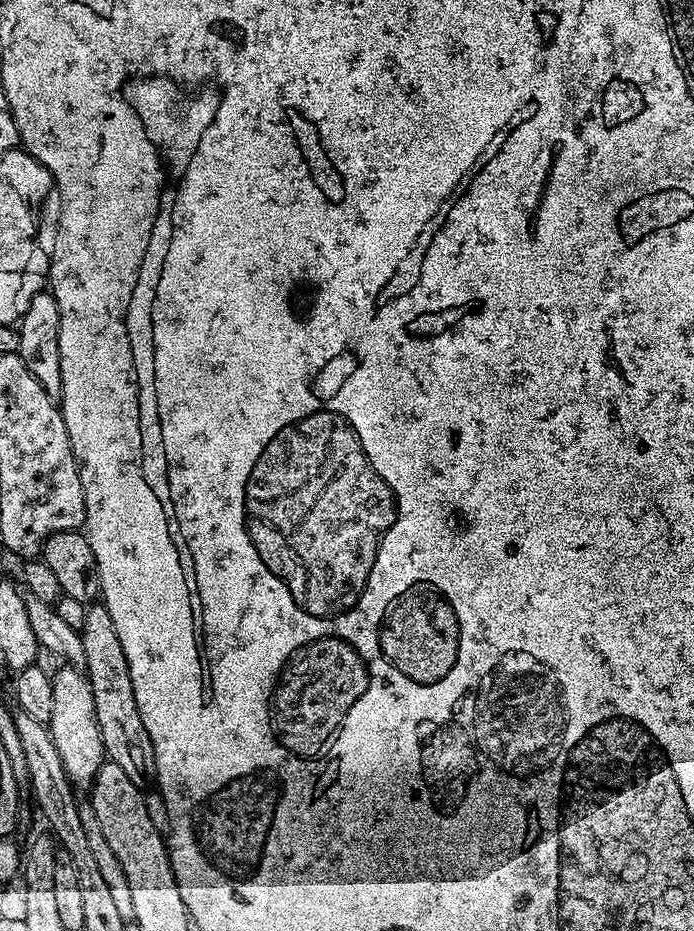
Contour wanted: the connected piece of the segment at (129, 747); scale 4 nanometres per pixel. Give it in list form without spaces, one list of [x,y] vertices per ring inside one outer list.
[[[103,602],[87,605],[86,622],[78,629],[84,651],[83,671],[94,694],[94,714],[102,738],[104,755],[111,763],[122,766],[126,778],[141,790],[148,790],[156,782],[156,755],[154,742],[146,734],[142,714],[138,714],[138,702],[134,702],[134,682],[130,682],[130,666],[118,642],[118,630],[114,630],[114,618],[110,618]]]

